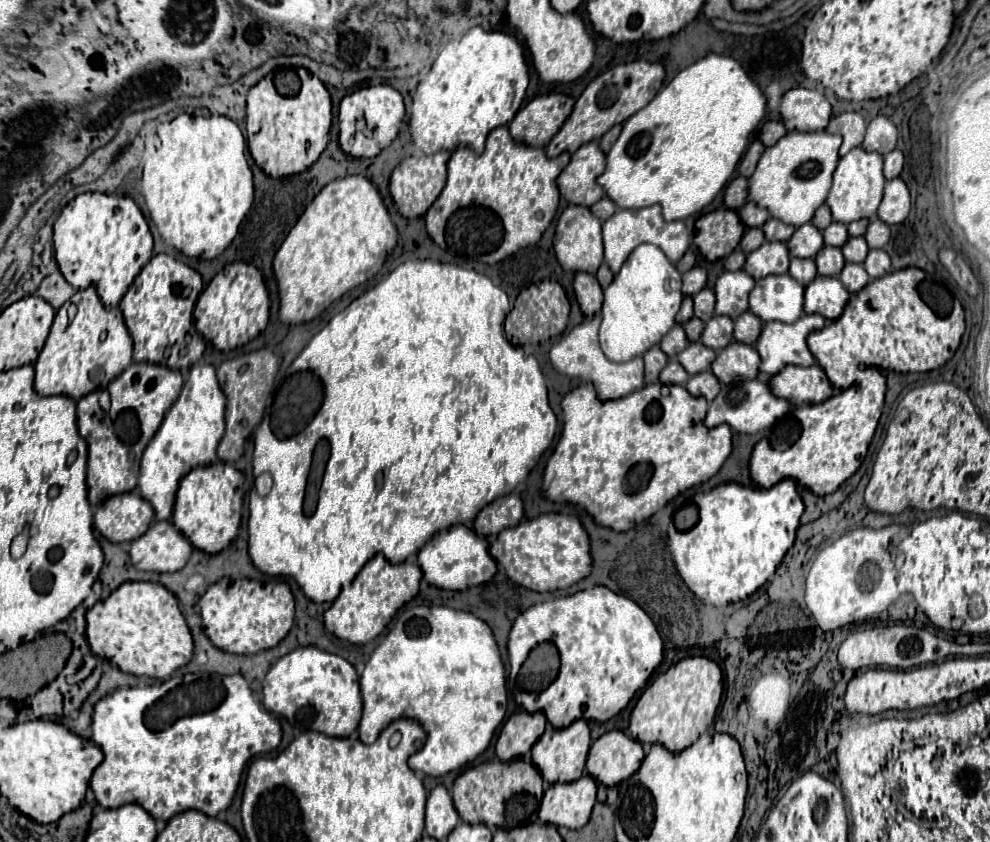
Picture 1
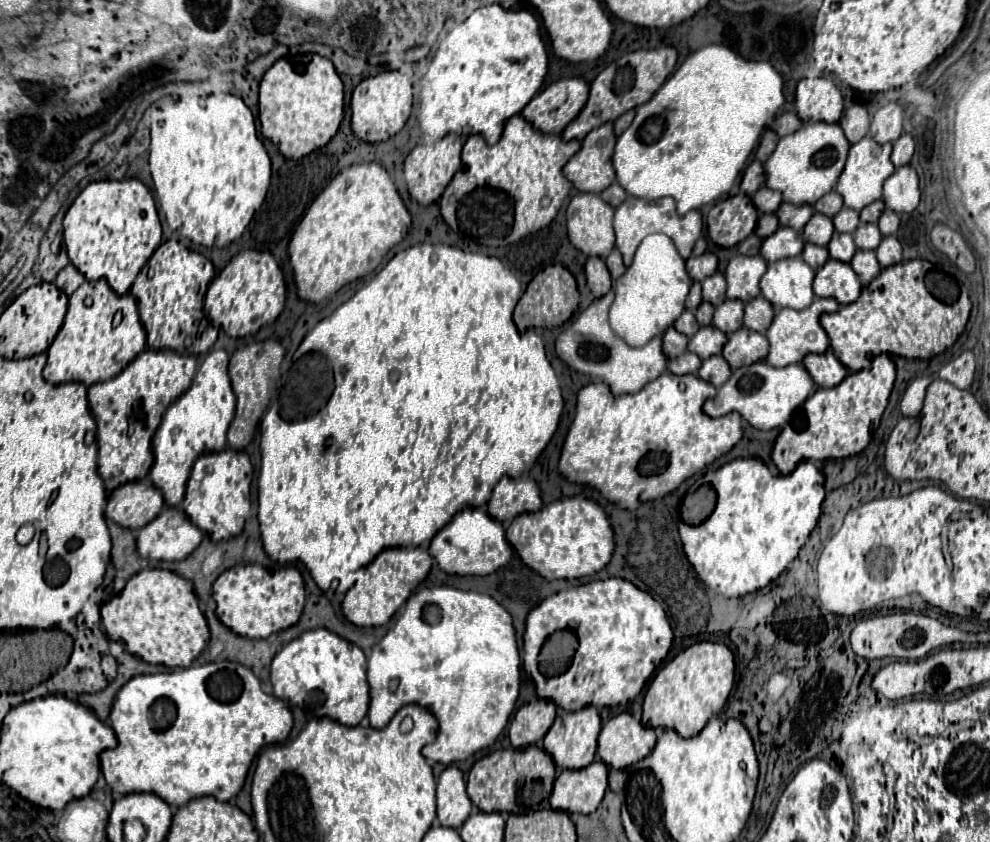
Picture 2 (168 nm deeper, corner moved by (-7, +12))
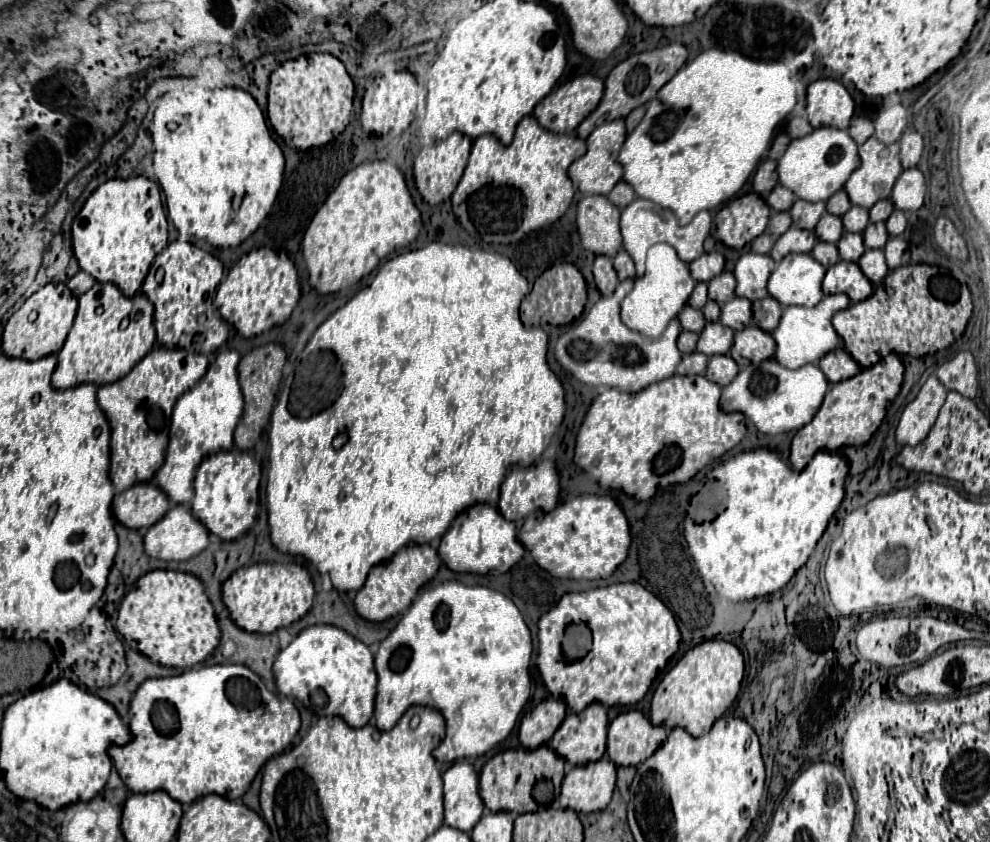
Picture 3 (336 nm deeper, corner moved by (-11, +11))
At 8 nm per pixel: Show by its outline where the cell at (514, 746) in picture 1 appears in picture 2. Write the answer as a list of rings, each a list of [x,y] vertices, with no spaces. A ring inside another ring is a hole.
[[[536,700],[530,704],[524,704],[510,722],[510,742],[514,748],[526,748],[530,744],[536,744],[548,728],[552,726],[556,716],[556,704],[552,700]]]

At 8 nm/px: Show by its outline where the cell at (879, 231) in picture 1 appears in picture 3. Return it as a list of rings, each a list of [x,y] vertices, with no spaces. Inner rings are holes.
[[[896,209],[896,211],[888,217],[888,221],[886,221],[886,229],[888,229],[890,237],[902,235],[902,231],[906,229],[906,217],[904,217],[904,213],[900,213],[900,211]]]

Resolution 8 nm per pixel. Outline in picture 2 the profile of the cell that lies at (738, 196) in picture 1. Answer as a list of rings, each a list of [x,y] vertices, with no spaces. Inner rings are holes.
[[[754,160],[746,170],[744,170],[744,176],[742,176],[742,182],[740,182],[740,188],[748,194],[748,196],[754,196],[762,186],[766,184],[766,176],[764,176],[764,164]]]

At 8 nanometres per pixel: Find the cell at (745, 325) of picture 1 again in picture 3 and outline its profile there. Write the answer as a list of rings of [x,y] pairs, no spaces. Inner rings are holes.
[[[764,297],[752,303],[752,323],[772,333],[782,317],[782,305],[774,297]]]

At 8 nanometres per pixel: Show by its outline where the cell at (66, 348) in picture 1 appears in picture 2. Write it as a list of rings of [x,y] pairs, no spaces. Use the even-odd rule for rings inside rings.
[[[86,280],[72,296],[64,326],[48,348],[44,380],[52,384],[82,382],[92,386],[120,374],[146,346],[146,332],[140,326],[138,304],[132,294],[118,296],[106,280]]]

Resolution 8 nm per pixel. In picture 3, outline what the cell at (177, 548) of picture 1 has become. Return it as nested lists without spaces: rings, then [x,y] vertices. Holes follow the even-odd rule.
[[[184,505],[172,507],[144,535],[144,551],[154,559],[184,561],[208,545],[208,531]]]

